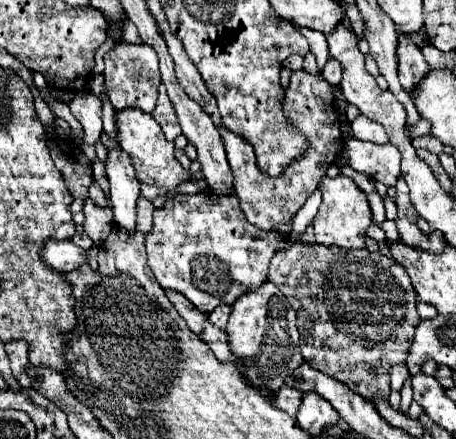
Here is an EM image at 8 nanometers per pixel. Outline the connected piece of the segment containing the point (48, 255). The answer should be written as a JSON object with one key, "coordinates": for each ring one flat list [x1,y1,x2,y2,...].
{"coordinates":[[48,241,42,251,40,251,40,259,44,261,46,267,60,271,60,273,68,273,72,269,76,269,78,265,86,263,86,251,76,247,72,241]]}

